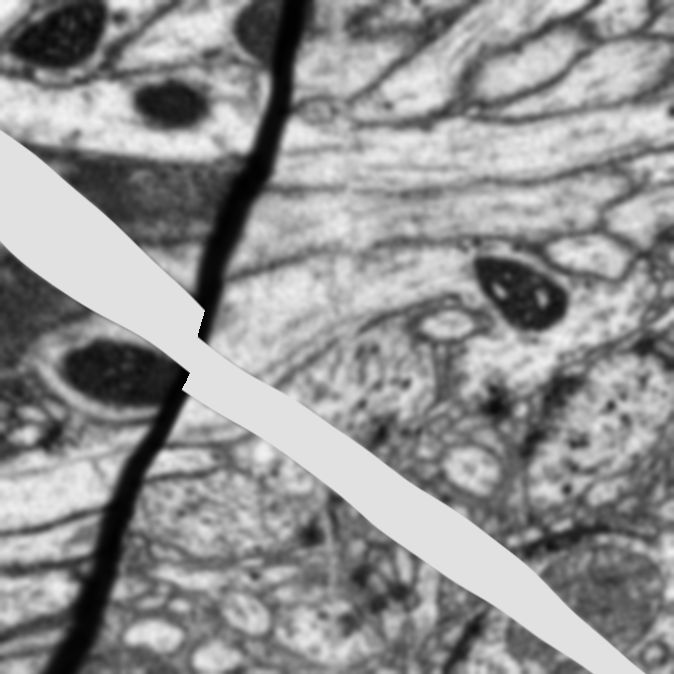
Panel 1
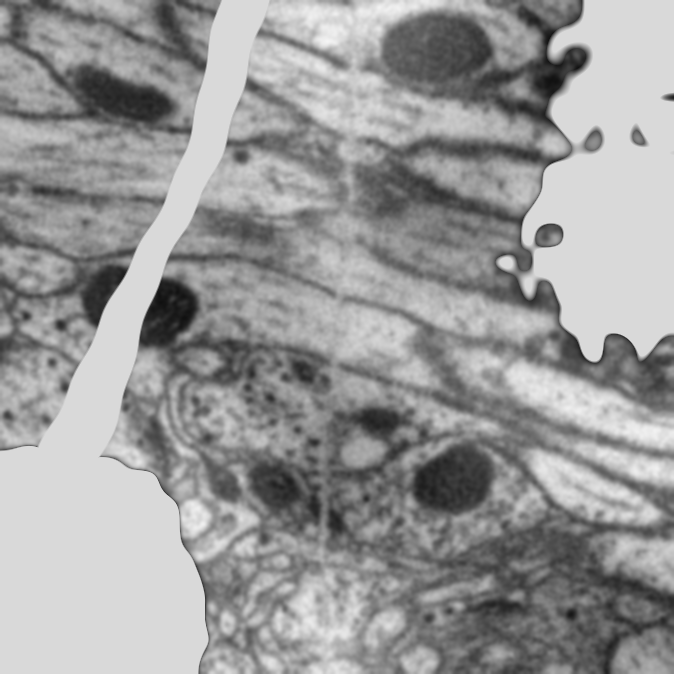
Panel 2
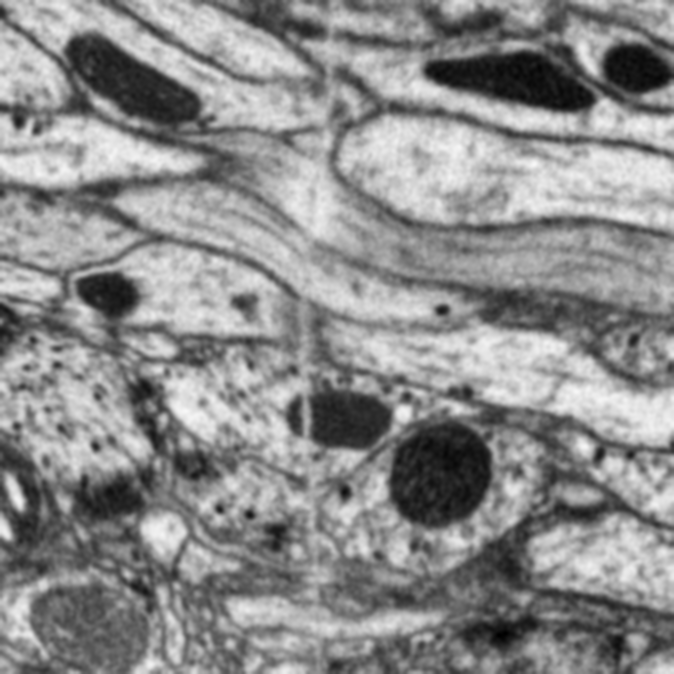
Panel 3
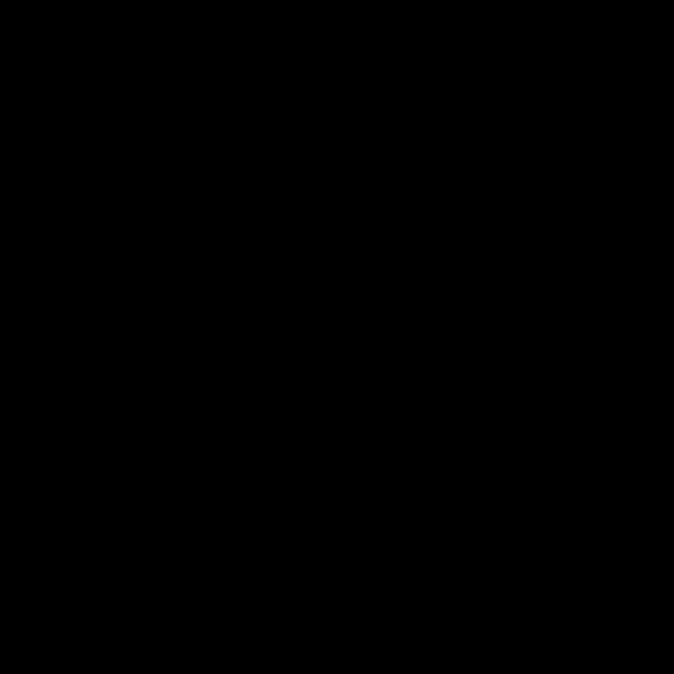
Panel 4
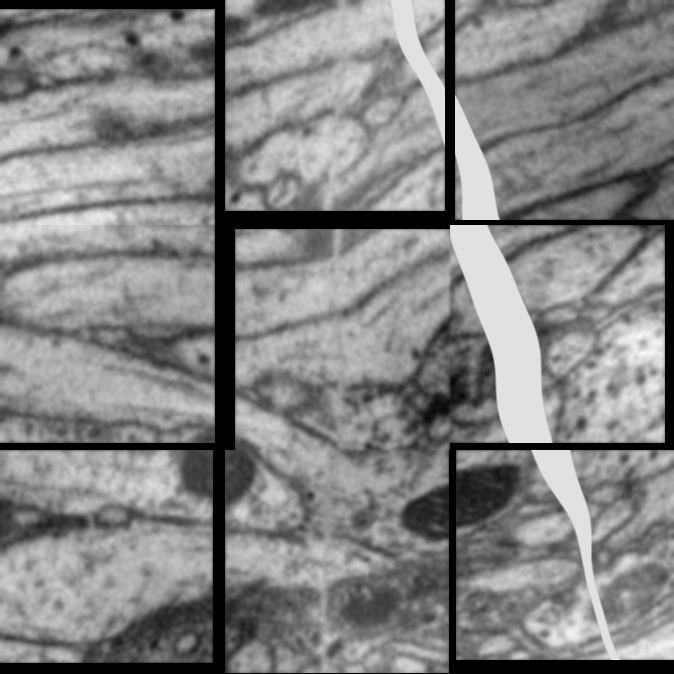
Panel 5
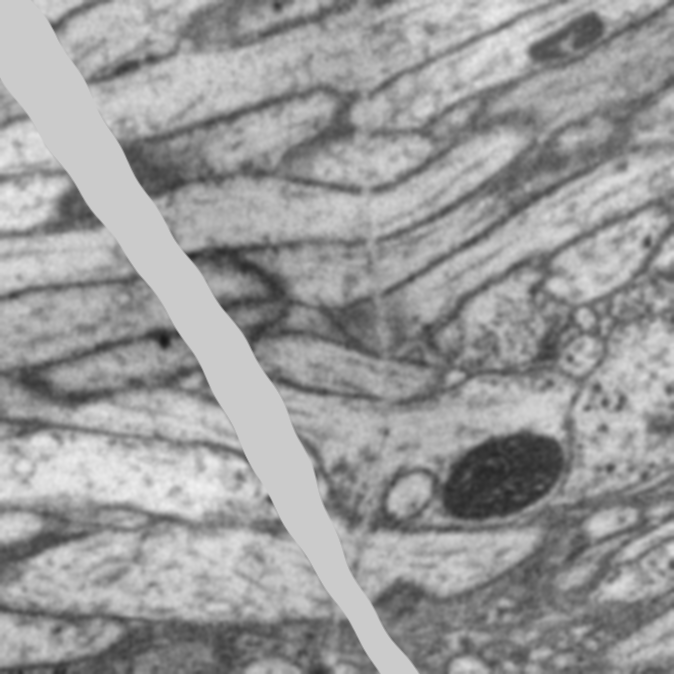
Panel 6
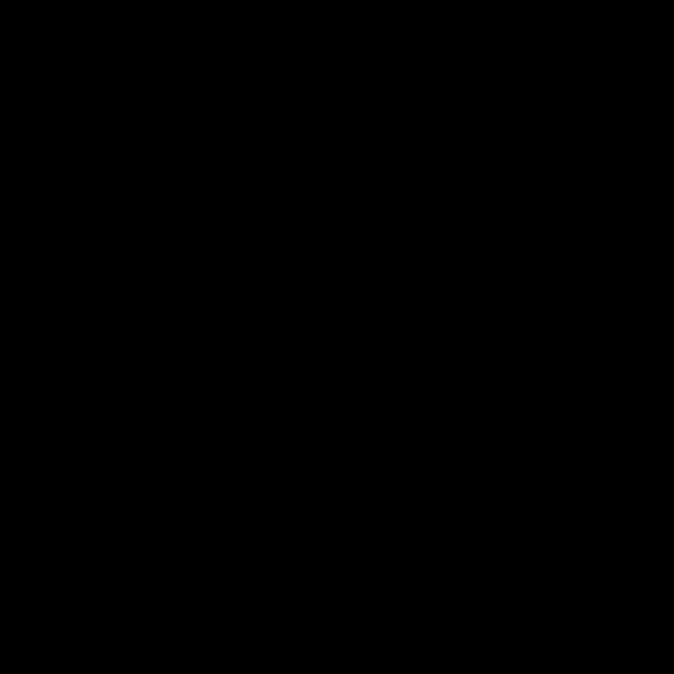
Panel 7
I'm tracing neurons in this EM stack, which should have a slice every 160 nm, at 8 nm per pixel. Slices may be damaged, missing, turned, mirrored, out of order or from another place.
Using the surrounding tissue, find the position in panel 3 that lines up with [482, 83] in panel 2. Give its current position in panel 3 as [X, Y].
[454, 61]

